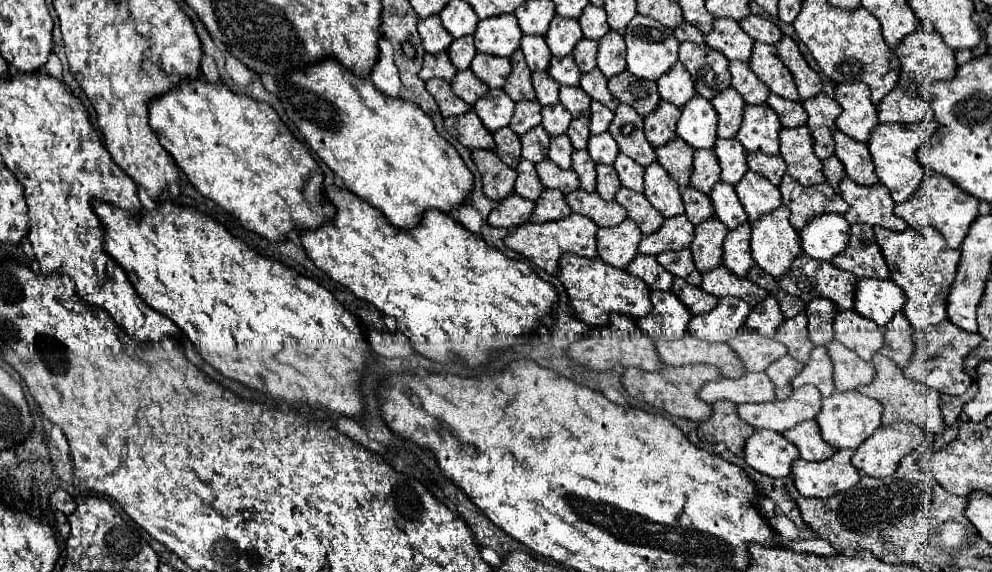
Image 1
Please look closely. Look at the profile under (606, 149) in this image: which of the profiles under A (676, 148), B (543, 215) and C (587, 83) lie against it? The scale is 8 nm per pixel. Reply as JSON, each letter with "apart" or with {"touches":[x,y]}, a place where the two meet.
{"A":"apart","B":"apart","C":"apart"}

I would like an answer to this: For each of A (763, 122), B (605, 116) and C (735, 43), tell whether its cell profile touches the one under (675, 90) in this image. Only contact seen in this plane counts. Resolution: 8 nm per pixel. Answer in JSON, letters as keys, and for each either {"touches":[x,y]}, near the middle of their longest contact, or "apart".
{"A":"apart","B":"apart","C":"apart"}

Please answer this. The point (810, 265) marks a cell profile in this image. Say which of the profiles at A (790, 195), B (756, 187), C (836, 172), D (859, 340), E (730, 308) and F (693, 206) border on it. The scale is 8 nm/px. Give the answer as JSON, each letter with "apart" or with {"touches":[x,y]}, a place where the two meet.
{"A":"apart","B":"apart","C":"apart","D":{"touches":[844,310]},"E":"apart","F":"apart"}

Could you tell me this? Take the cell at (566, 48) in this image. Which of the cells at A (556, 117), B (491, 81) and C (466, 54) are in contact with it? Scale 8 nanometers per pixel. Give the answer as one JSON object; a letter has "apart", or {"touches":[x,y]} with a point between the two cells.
{"A":"apart","B":"apart","C":"apart"}

